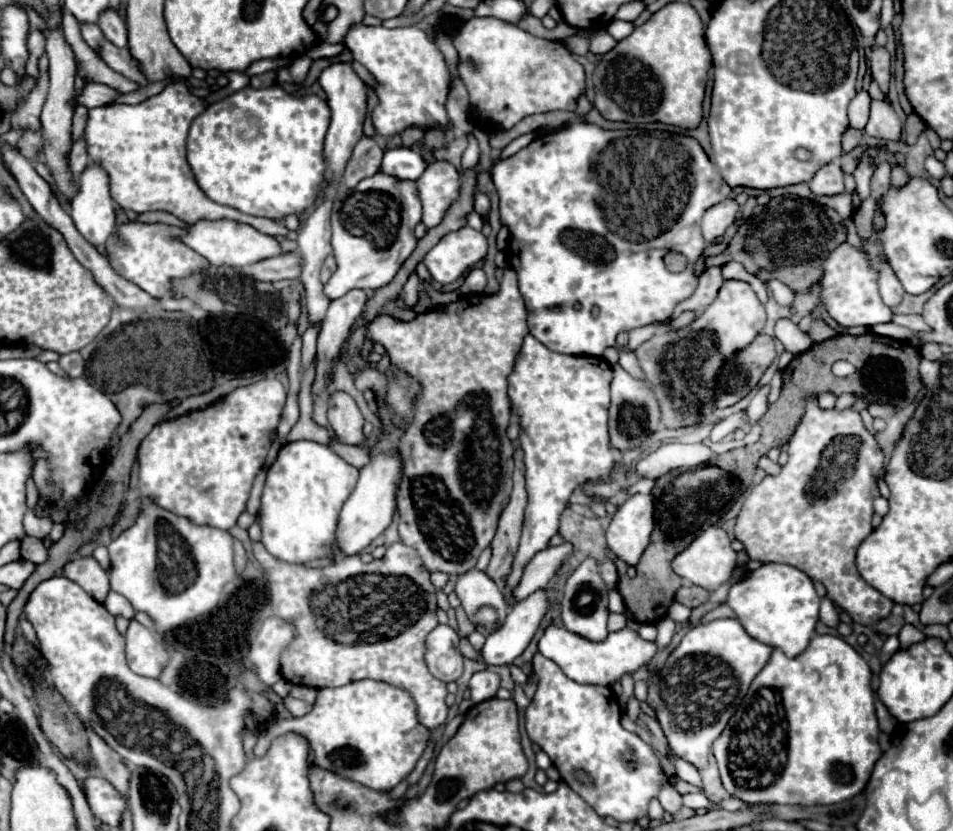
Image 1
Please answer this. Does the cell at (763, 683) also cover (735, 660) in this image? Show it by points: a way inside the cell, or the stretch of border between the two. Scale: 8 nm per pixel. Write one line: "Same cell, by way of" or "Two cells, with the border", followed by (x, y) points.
Two cells, with the border (727, 724), (740, 700), (745, 698), (753, 679), (761, 672), (761, 669), (765, 667), (767, 661), (771, 658), (774, 648)

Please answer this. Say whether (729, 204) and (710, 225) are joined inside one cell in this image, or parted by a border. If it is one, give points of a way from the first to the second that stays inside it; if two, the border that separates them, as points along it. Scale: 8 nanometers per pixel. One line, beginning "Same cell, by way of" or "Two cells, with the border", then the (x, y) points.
Same cell, by way of (720, 214)

